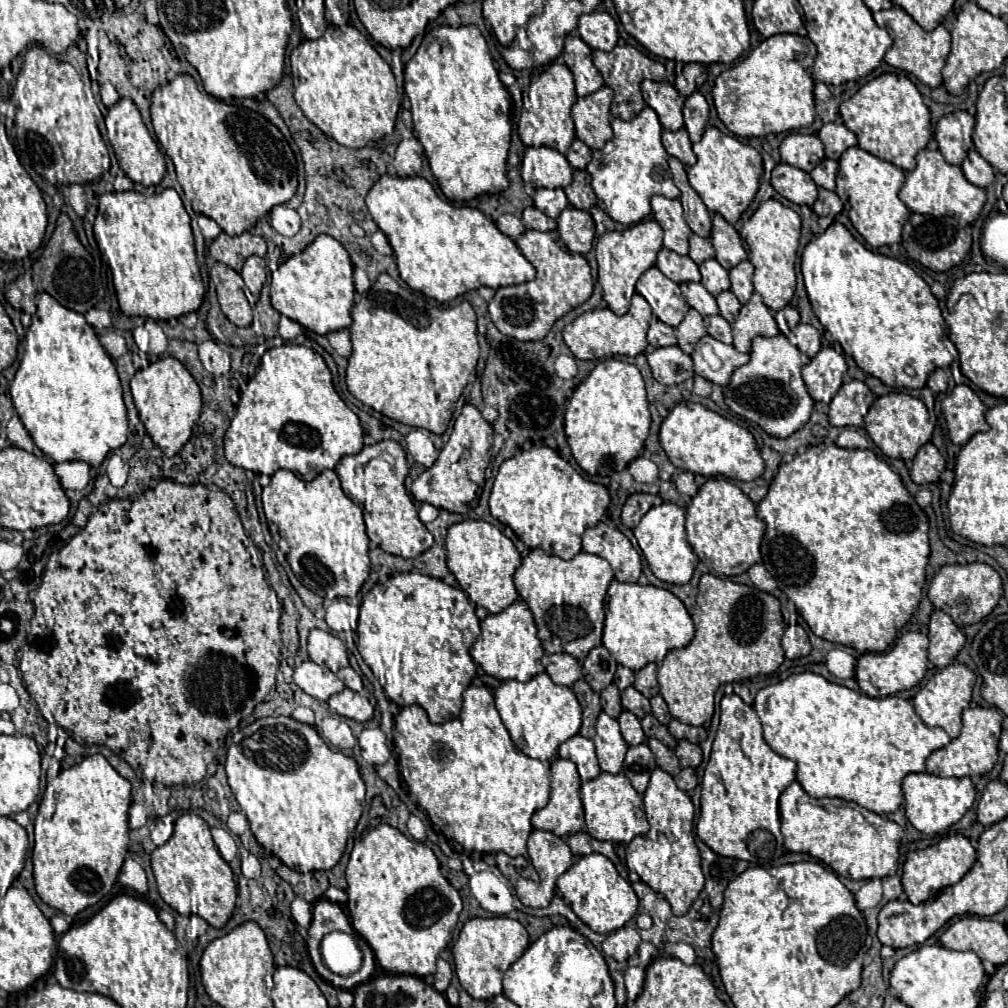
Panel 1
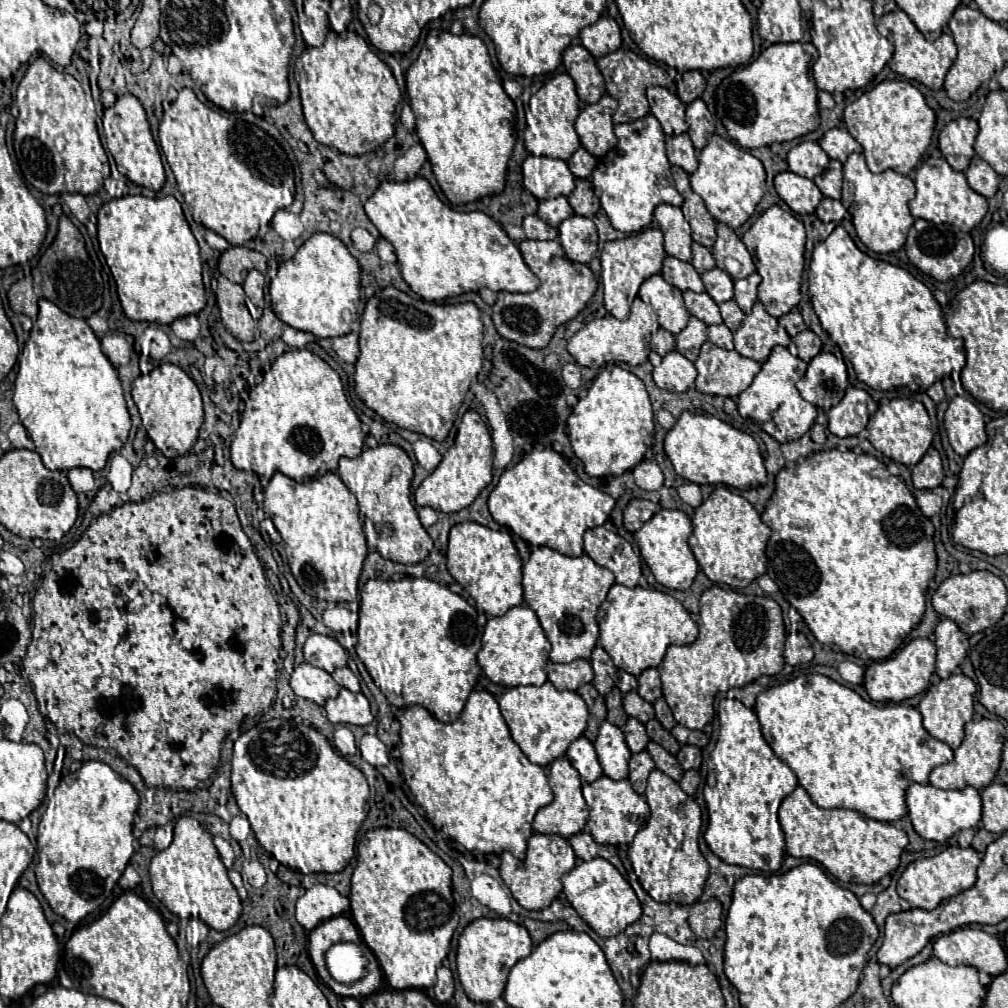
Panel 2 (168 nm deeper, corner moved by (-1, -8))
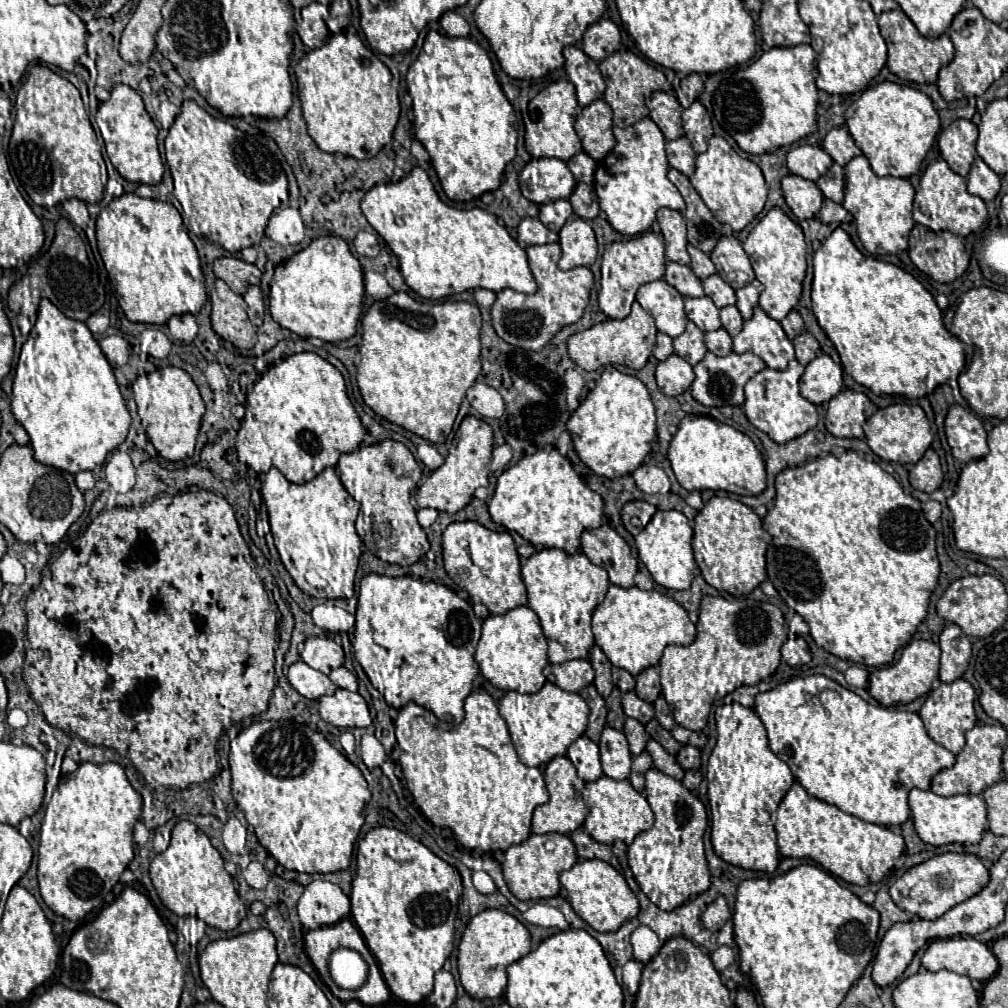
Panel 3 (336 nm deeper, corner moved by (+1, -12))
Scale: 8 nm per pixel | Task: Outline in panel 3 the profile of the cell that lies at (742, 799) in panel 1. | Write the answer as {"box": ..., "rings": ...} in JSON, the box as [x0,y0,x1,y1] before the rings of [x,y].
{"box":[708,702,794,874],"rings":[[[730,702],[716,708],[718,740],[708,760],[708,798],[712,820],[712,846],[716,854],[740,868],[772,874],[778,866],[776,830],[770,814],[794,784],[794,776],[768,746],[766,728],[752,708]]]}

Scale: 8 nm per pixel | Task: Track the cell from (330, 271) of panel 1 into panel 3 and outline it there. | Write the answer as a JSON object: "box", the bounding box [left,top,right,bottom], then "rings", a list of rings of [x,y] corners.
{"box":[270,236,362,342],"rings":[[[340,236],[314,238],[308,248],[276,266],[270,282],[270,314],[282,328],[288,328],[300,338],[320,338],[326,342],[348,340],[356,334],[362,312],[362,274],[360,262]]]}

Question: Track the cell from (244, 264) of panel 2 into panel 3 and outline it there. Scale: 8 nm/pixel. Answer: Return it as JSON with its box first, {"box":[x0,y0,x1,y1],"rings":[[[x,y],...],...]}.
{"box":[214,256,260,294],"rings":[[[234,256],[214,260],[214,274],[216,278],[224,280],[236,294],[244,294],[248,286],[260,284],[260,270],[254,264],[248,264]]]}

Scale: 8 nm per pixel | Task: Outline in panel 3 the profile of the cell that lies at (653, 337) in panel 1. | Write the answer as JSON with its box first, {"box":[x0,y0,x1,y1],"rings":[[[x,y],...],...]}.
{"box":[654,332,674,362],"rings":[[[658,332],[658,336],[656,336],[656,346],[654,346],[654,358],[662,362],[662,360],[666,360],[666,358],[672,356],[672,354],[674,354],[672,338],[670,338],[668,334]]]}

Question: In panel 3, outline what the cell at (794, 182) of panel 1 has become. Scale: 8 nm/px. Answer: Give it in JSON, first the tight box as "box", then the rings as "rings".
{"box":[782,174,824,220],"rings":[[[788,174],[782,180],[782,190],[786,204],[790,206],[798,220],[814,218],[824,202],[824,194],[820,192],[820,188],[816,188],[814,182],[800,178],[796,174]]]}

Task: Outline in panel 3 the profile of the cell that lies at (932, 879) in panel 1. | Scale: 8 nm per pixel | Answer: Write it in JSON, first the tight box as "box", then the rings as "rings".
{"box":[890,854,990,920],"rings":[[[938,854],[918,866],[912,866],[908,872],[904,872],[892,886],[890,896],[894,904],[912,916],[924,918],[924,920],[936,920],[956,904],[972,898],[978,894],[990,880],[988,868],[982,864],[980,858],[974,854]]]}

